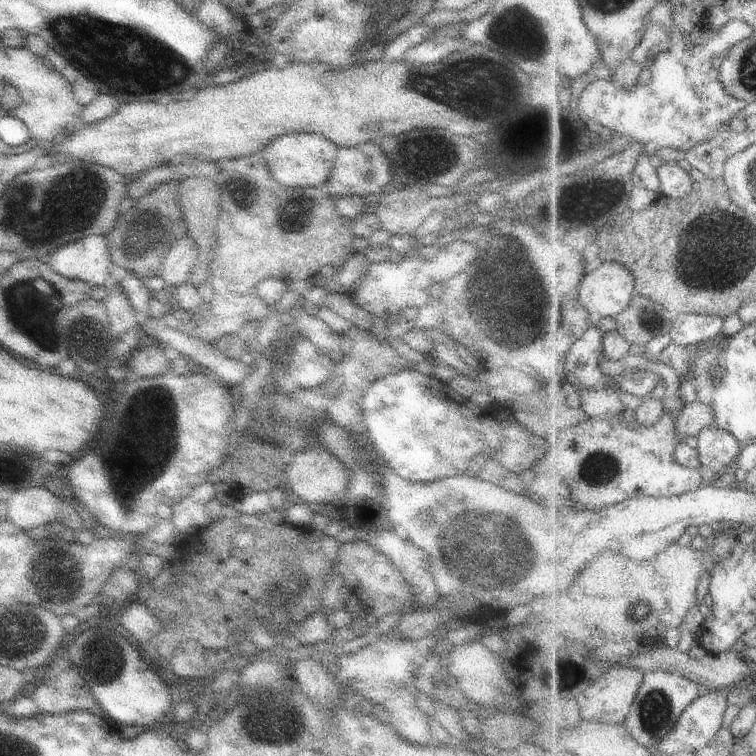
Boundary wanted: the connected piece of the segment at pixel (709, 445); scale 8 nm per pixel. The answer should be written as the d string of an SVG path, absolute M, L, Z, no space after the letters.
M710 426L697 438L702 470L711 470L718 476L724 468L737 462L742 452L740 440L728 430L718 426Z

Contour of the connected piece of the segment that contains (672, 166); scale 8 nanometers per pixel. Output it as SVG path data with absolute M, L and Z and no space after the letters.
M659 162L660 192L674 198L684 198L692 194L697 183L688 170L684 170L678 162Z

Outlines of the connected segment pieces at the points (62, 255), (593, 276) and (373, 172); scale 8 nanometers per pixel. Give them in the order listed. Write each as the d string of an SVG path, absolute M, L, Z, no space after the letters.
M87 236L82 240L70 242L52 252L44 263L50 264L58 274L66 278L80 279L90 283L94 288L104 287L115 267L110 257L107 237Z
M600 261L580 284L580 302L594 318L617 318L635 297L636 274L622 262Z
M368 142L353 147L339 147L334 170L332 176L328 178L325 189L334 198L346 195L365 197L389 190L392 187L390 180L392 180L392 168L386 152L376 142Z

